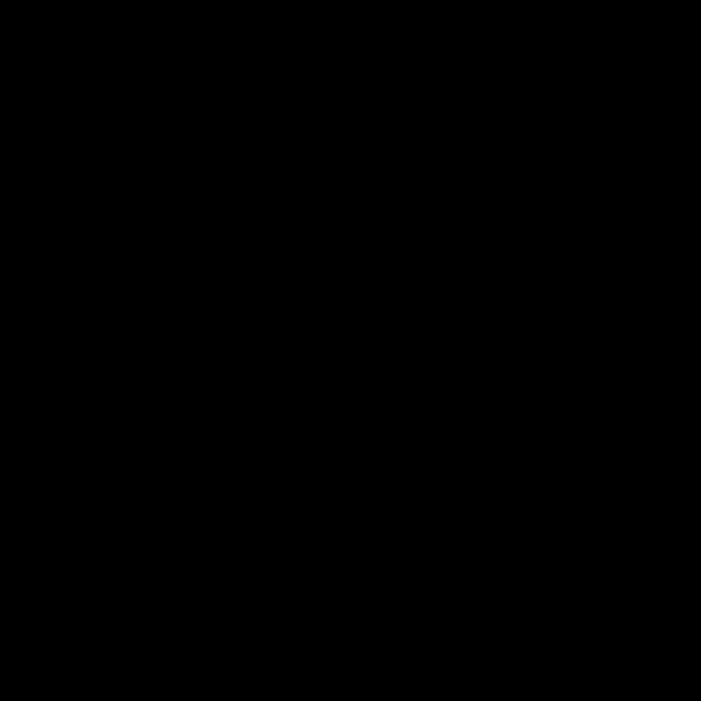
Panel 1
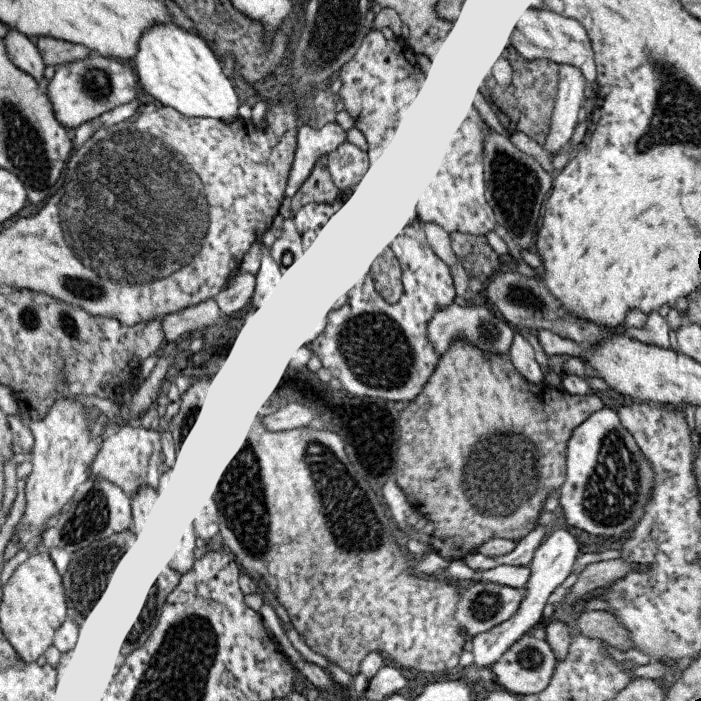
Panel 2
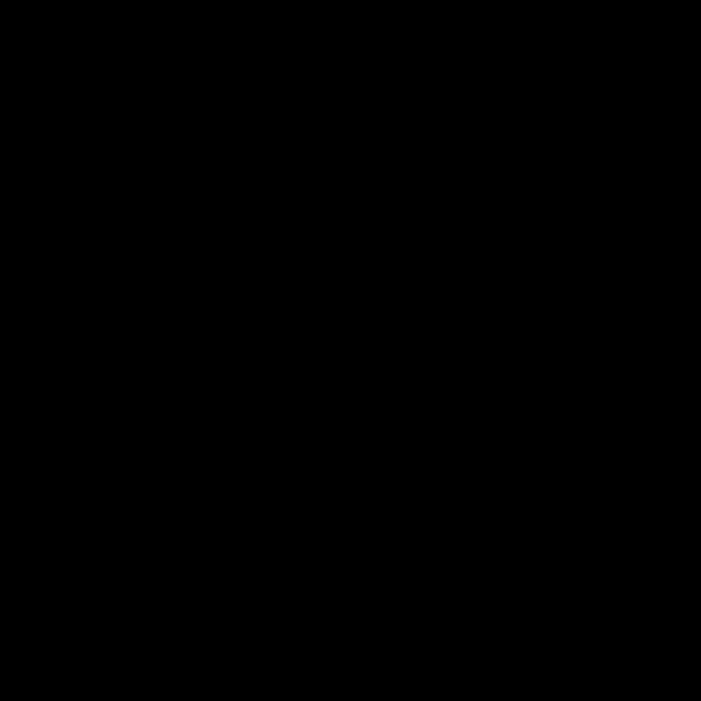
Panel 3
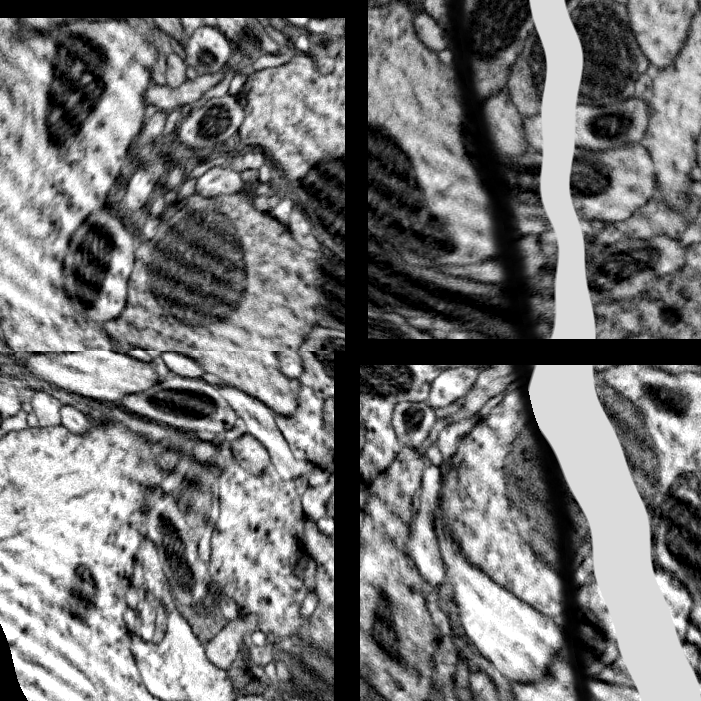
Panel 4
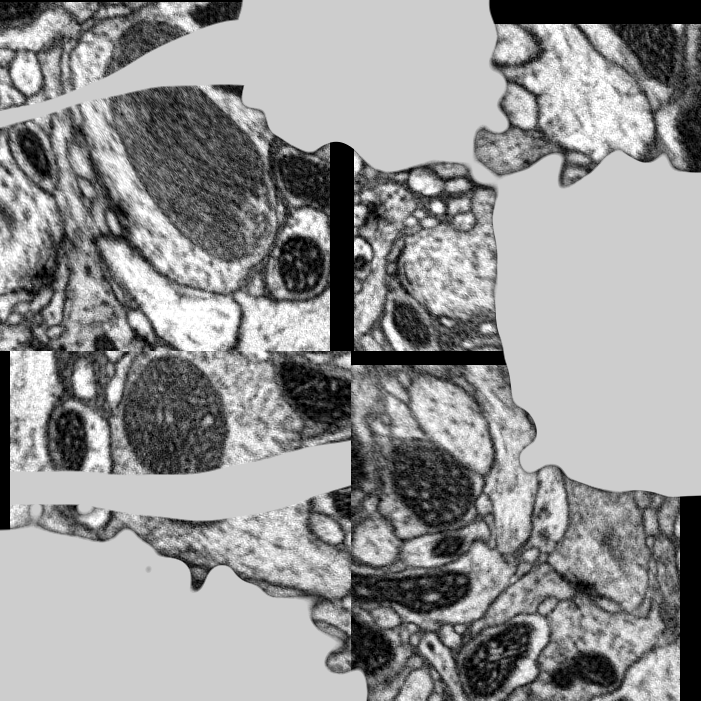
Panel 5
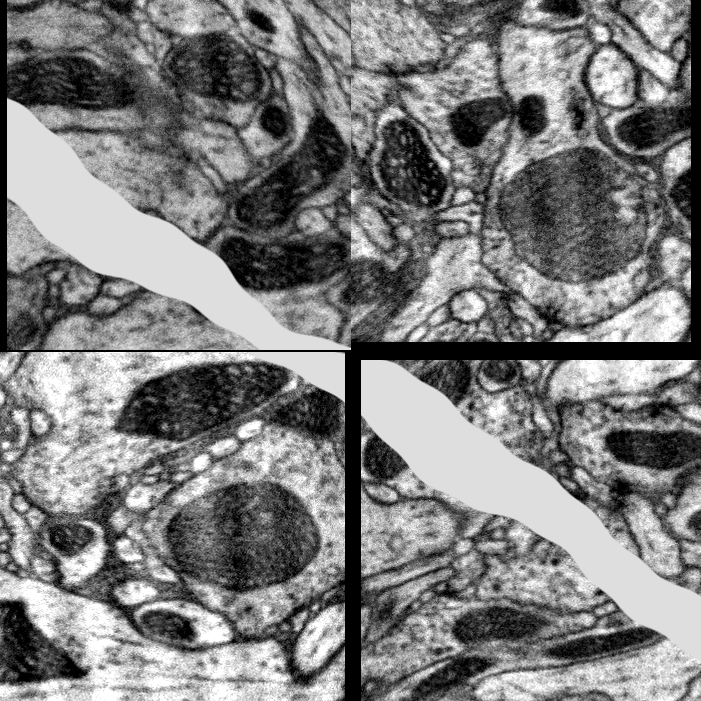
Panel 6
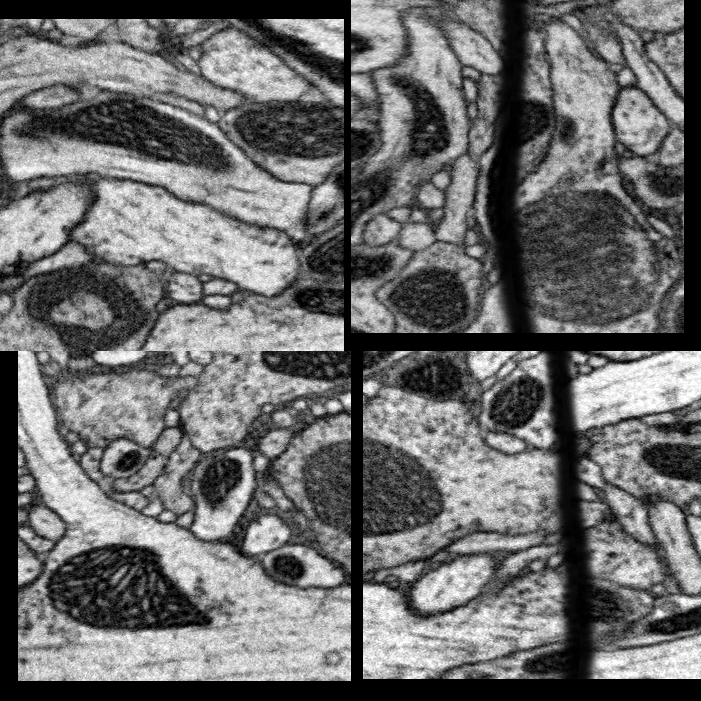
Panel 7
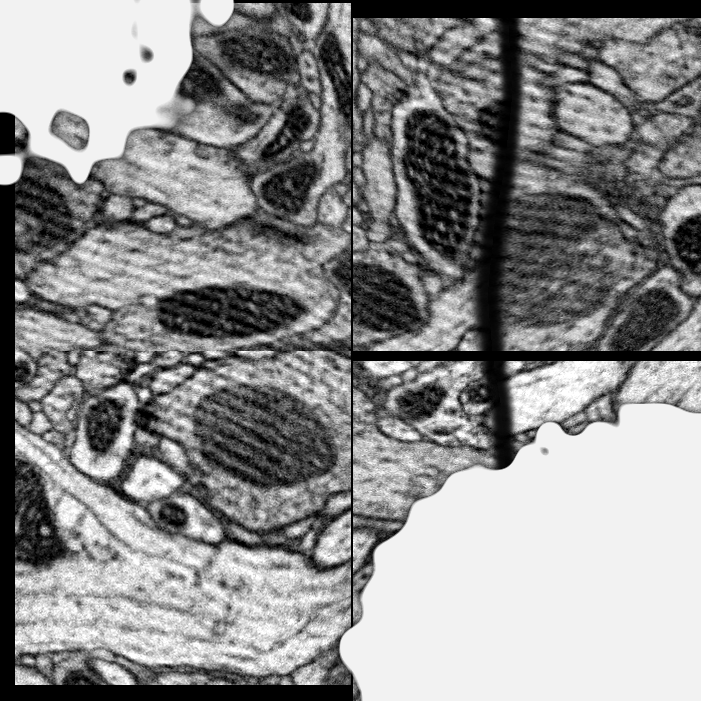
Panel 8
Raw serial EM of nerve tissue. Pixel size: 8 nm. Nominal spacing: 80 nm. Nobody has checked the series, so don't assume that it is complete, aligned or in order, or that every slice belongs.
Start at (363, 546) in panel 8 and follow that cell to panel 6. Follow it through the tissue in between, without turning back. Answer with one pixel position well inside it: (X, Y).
(322, 636)

